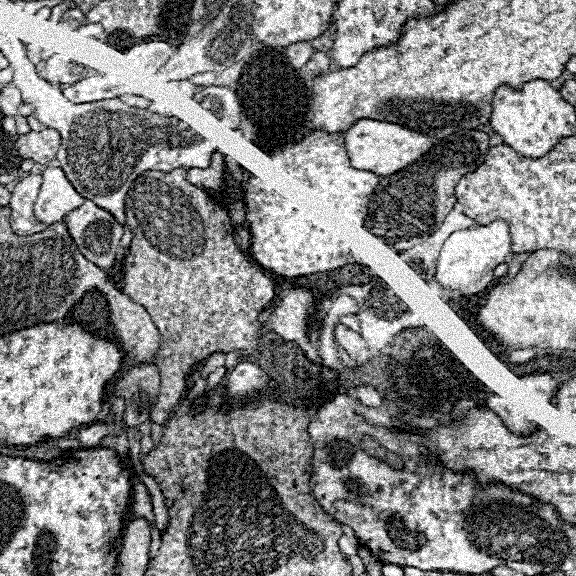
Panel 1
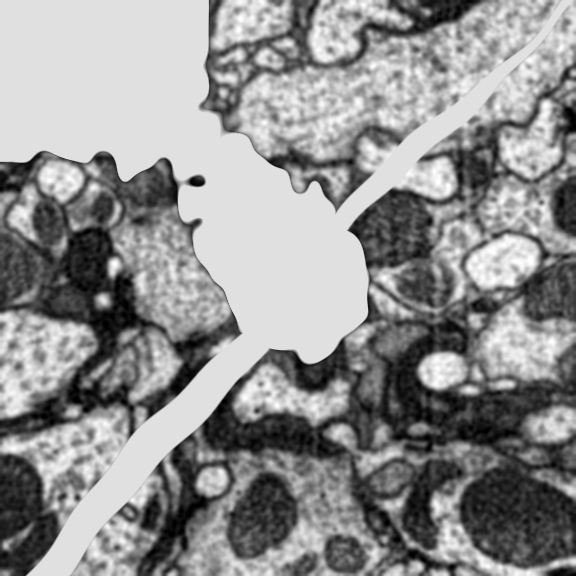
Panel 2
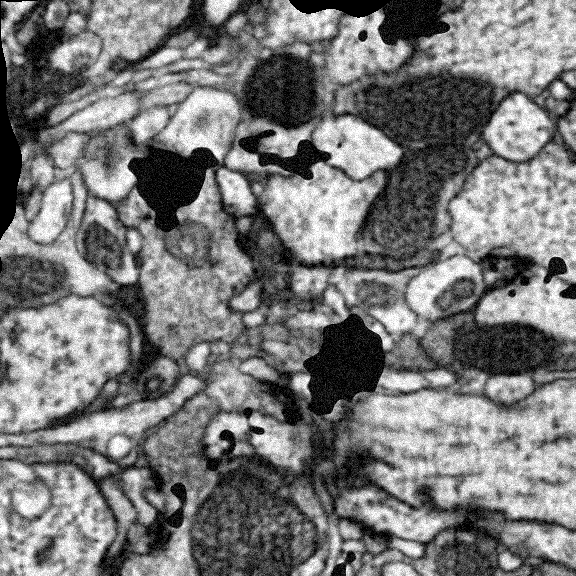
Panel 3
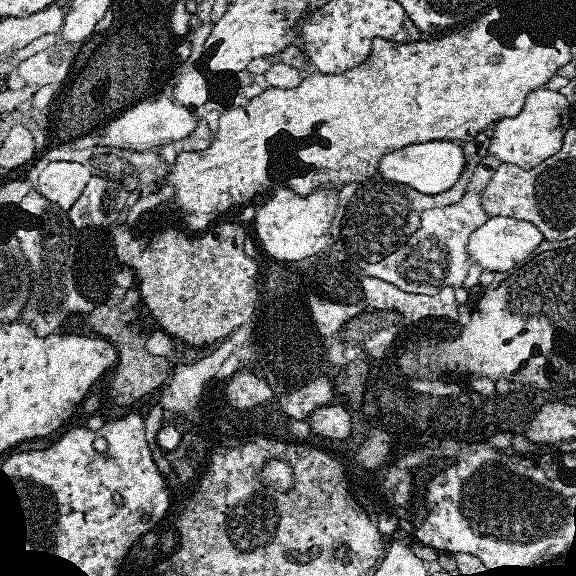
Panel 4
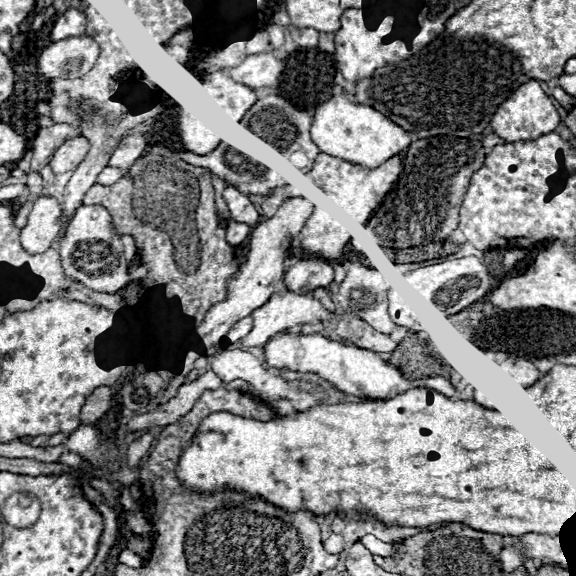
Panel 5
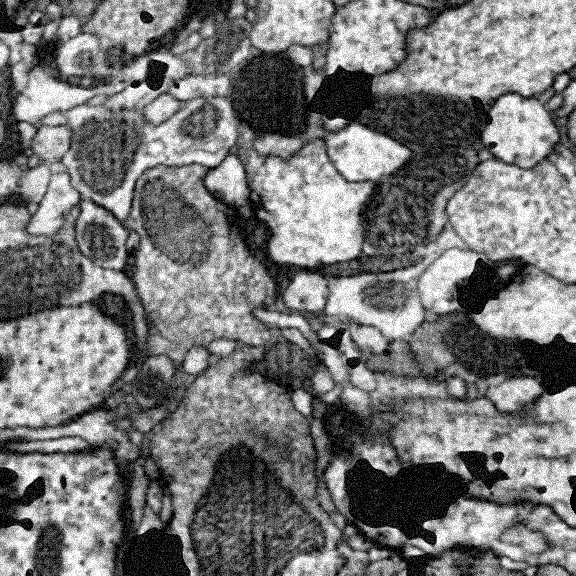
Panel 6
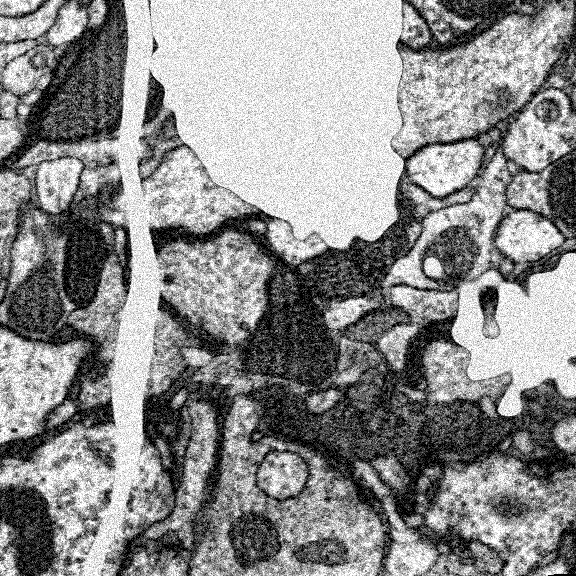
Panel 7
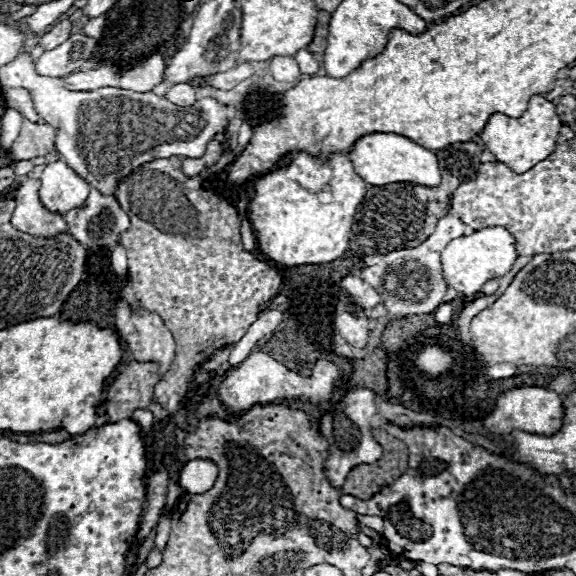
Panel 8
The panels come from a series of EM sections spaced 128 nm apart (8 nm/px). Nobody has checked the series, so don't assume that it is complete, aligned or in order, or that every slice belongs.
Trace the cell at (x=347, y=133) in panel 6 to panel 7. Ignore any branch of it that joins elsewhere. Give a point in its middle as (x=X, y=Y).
(x=441, y=169)

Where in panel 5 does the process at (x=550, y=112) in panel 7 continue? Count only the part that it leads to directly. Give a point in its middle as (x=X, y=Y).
(x=528, y=114)

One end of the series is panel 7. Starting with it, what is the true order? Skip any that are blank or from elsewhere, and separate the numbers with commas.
7, 4, 2, 8, 1, 6, 3, 5

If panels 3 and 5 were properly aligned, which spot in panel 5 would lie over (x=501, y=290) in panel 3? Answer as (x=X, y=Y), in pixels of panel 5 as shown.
(x=511, y=281)

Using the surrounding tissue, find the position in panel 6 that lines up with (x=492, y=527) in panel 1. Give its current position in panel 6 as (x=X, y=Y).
(x=496, y=521)

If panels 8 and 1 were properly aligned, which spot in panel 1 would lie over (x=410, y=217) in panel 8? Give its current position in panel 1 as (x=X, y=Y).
(x=418, y=206)

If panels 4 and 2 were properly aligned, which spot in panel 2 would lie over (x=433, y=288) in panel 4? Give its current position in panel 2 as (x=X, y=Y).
(x=444, y=298)

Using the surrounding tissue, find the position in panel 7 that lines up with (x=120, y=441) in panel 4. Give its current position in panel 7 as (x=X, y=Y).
(x=109, y=440)

